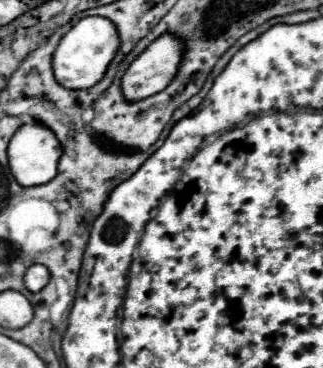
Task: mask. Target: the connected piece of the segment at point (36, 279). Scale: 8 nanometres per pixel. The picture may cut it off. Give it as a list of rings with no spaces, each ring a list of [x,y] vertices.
[[[35,264],[31,266],[27,272],[25,272],[25,286],[31,290],[31,292],[41,292],[51,280],[51,274],[45,266],[41,264]]]

